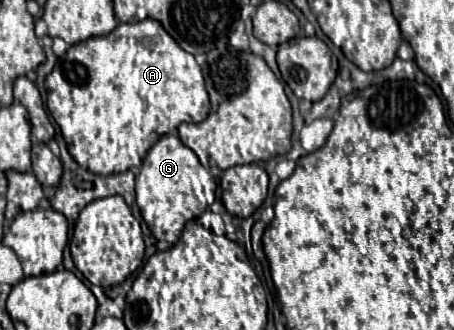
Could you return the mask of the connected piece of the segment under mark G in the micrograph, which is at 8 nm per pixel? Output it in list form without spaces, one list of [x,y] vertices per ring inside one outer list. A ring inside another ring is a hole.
[[[165,134],[147,152],[141,164],[141,172],[135,181],[135,201],[151,234],[157,240],[175,244],[183,232],[185,222],[189,222],[191,218],[199,218],[205,208],[215,201],[217,185],[209,169],[202,166],[193,150],[181,144],[179,136]]]

